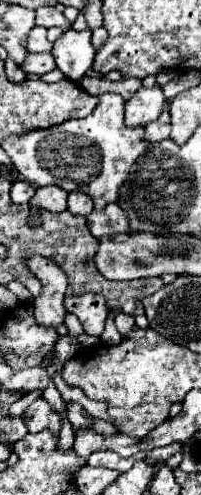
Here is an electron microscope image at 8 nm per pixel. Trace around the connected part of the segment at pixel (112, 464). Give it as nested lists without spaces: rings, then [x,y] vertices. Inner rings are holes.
[[[101,451],[101,453],[93,453],[89,457],[89,465],[91,467],[107,467],[107,469],[115,469],[115,471],[121,471],[123,473],[123,471],[129,471],[133,467],[133,463],[137,459],[141,459],[143,455],[147,455],[147,453],[139,453],[139,455],[133,455],[133,457],[123,459],[123,457],[115,455],[113,451]]]

